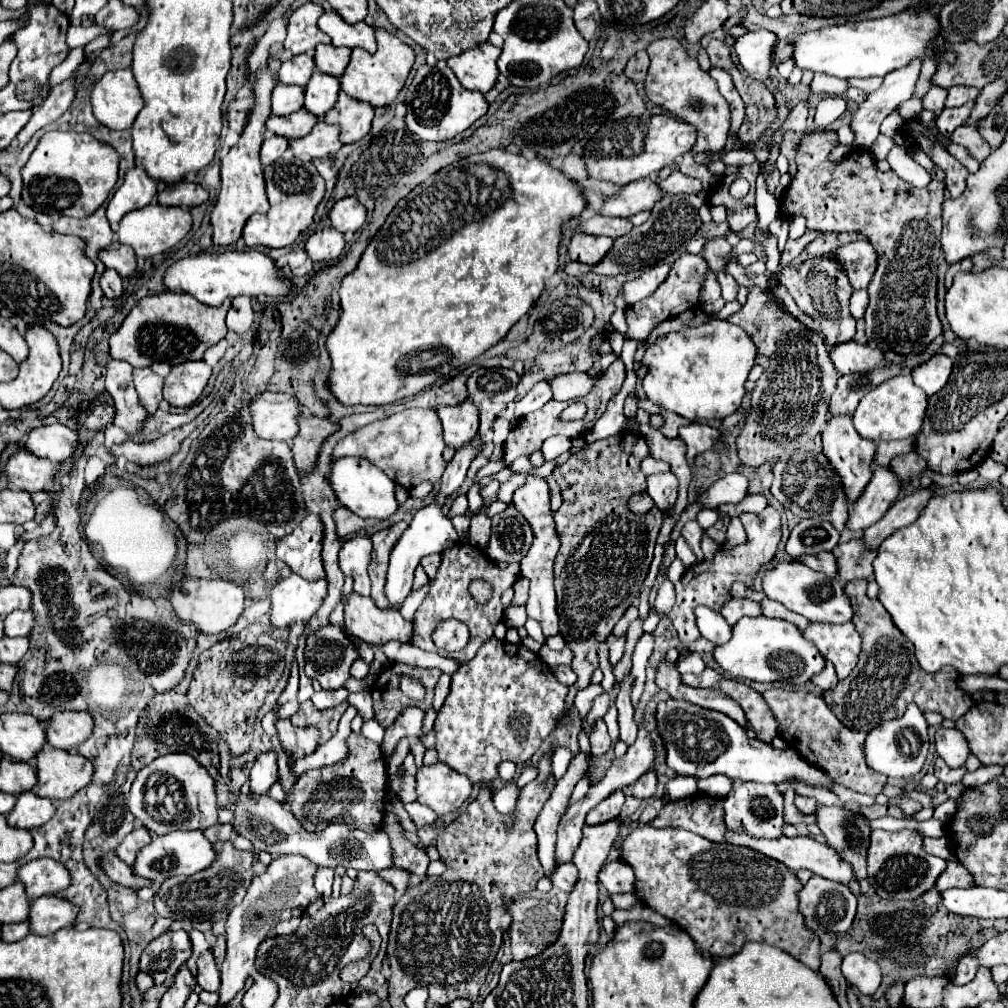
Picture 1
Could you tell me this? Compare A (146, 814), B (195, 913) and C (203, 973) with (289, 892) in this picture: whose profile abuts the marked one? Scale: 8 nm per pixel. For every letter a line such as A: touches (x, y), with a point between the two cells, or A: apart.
A: apart
B: touches (244, 896)
C: touches (220, 978)

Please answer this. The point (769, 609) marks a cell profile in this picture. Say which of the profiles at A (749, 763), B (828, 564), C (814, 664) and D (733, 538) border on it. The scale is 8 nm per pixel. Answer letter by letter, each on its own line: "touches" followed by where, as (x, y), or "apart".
A: apart
B: apart
C: touches (783, 619)
D: apart

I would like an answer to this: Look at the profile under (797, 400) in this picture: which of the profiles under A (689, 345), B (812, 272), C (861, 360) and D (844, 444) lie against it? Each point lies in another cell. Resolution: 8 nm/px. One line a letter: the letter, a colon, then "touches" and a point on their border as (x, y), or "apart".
A: touches (749, 335)
B: touches (825, 343)
C: touches (832, 362)
D: touches (826, 423)

